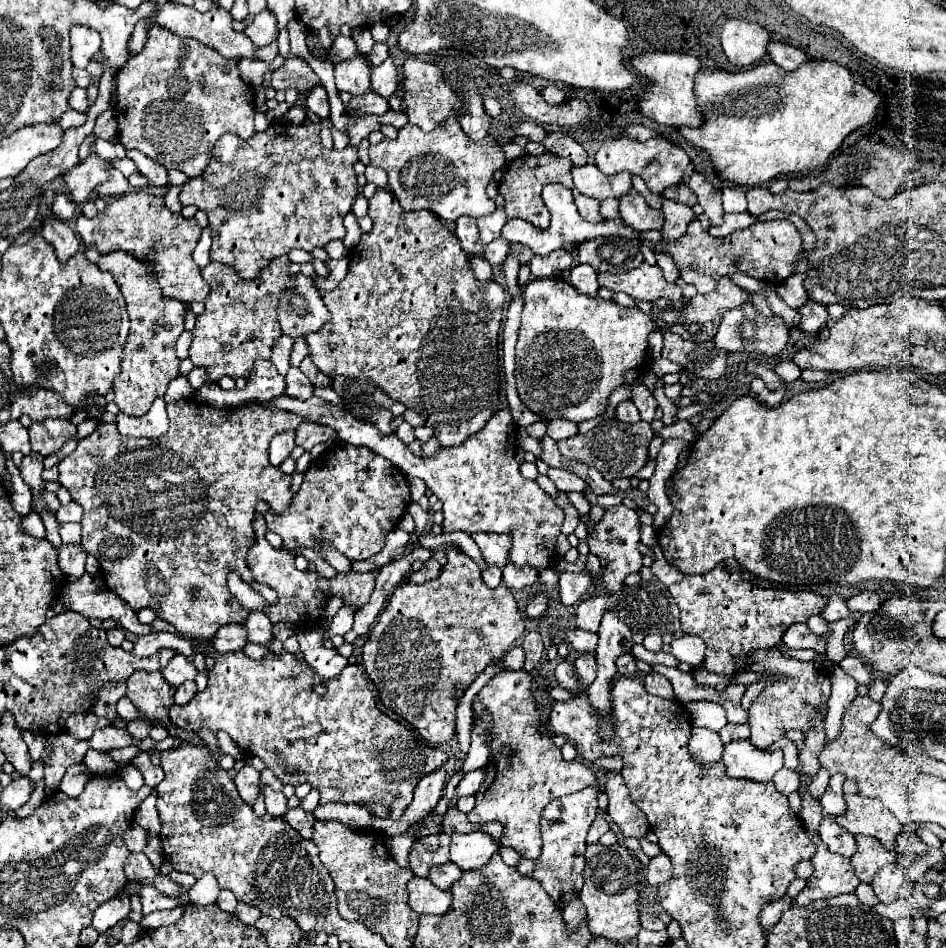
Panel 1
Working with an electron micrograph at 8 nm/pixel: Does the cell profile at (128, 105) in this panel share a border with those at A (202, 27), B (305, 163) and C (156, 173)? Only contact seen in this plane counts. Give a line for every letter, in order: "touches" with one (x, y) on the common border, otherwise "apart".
A: touches (184, 37)
B: touches (213, 147)
C: touches (149, 157)

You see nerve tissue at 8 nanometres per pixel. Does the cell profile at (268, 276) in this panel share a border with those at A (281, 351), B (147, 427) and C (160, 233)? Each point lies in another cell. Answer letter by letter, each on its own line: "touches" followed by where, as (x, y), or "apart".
A: touches (272, 346)
B: apart
C: touches (206, 283)

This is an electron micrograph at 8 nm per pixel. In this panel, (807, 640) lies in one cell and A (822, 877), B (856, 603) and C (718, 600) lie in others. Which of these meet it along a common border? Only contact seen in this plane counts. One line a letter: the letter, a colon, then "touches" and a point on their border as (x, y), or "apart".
A: apart
B: apart
C: touches (788, 628)

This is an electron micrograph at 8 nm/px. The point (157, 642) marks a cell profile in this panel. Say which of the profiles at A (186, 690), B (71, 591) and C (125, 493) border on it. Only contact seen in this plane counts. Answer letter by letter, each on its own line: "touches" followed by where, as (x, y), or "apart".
A: apart
B: touches (155, 631)
C: touches (189, 642)

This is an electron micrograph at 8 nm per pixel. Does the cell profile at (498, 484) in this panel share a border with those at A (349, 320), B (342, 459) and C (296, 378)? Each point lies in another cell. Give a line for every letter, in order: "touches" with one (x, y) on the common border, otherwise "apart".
A: touches (473, 433)
B: touches (381, 456)
C: touches (297, 398)

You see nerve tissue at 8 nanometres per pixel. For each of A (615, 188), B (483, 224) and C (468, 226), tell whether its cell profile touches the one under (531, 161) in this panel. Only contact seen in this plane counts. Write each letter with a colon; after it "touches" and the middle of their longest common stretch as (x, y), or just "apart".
A: touches (571, 176)
B: touches (504, 213)
C: apart

